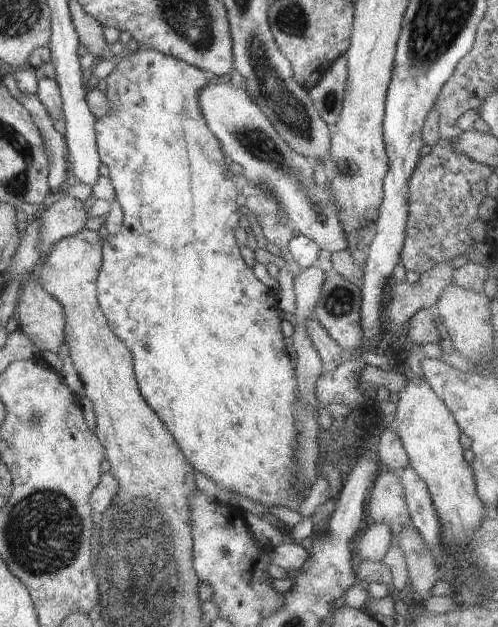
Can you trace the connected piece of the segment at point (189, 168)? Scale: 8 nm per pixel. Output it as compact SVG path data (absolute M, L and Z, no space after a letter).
M138 47L135 51L130 51L129 54L122 58L122 60L115 65L115 68L112 70L112 73L108 75L105 79L107 83L106 90L104 93L106 97L110 100L111 106L113 110L103 118L96 120L95 123L95 130L96 130L96 139L97 139L97 152L99 153L99 158L101 159L101 163L104 163L106 167L109 169L109 178L111 179L111 183L114 186L115 191L115 199L121 205L123 211L123 226L121 230L114 234L113 236L107 236L103 240L103 260L100 271L97 275L97 298L106 316L108 327L110 331L116 335L118 339L128 348L128 351L132 354L133 359L133 368L135 373L135 378L138 384L138 389L142 394L142 397L146 399L146 403L156 411L156 415L160 417L160 421L168 427L168 431L172 433L172 437L178 443L178 447L180 447L180 451L184 454L184 457L187 461L194 467L194 470L200 471L206 477L210 478L214 483L224 490L234 491L234 493L238 493L238 495L244 495L244 497L248 497L248 499L252 499L255 501L255 505L259 505L263 511L266 511L267 508L272 507L273 505L281 505L291 508L296 508L302 501L301 496L303 495L303 485L297 476L297 445L298 445L298 436L299 436L299 427L297 426L297 419L295 418L295 412L297 409L297 402L299 401L299 385L297 384L296 379L296 362L294 362L286 351L286 346L284 343L284 336L281 332L280 322L281 319L278 318L279 308L278 304L280 301L279 293L266 286L263 282L260 282L256 275L253 272L253 269L248 267L242 256L240 256L240 248L237 242L235 242L234 231L236 230L238 225L238 221L240 221L240 211L239 205L236 202L238 199L238 189L234 184L235 179L233 174L236 172L228 160L228 157L223 152L221 143L218 141L218 138L210 131L210 128L207 126L206 120L201 112L201 107L199 104L199 94L201 90L203 90L210 82L206 79L206 75L204 74L204 70L200 69L199 67L193 66L188 62L185 62L181 59L176 59L174 56L166 55L160 53L158 50L150 47Z

